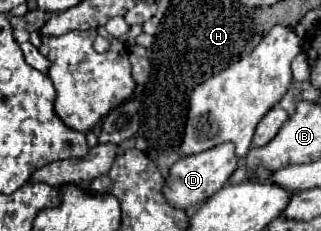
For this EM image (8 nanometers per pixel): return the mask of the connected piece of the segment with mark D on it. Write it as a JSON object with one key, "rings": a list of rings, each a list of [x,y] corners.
{"rings":[[[224,143],[224,145],[214,147],[214,149],[182,157],[180,161],[176,161],[172,165],[162,193],[164,193],[164,197],[170,205],[188,211],[190,207],[196,207],[196,205],[204,203],[216,191],[220,191],[228,183],[228,179],[230,179],[230,175],[236,167],[238,167],[238,159],[234,155],[234,145],[232,143]]]}

